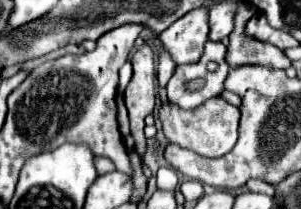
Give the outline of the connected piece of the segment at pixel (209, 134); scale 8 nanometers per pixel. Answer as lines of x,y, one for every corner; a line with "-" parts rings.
214,98
202,104
202,108
196,108
196,112
186,112
174,104
166,104
160,110
160,120
162,120
162,130
170,140
170,144
178,144
206,158
220,158
222,154
228,152
228,148
236,144
240,110
228,104
224,98

